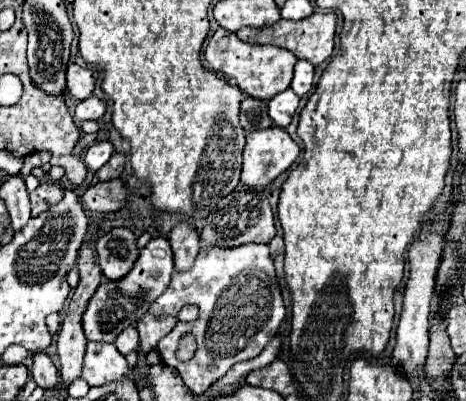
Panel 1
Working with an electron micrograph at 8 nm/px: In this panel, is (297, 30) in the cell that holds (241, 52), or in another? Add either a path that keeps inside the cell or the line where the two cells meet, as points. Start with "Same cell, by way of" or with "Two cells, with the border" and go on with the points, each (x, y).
Two cells, with the border (236, 32), (236, 35), (246, 43), (277, 45), (278, 47), (288, 49), (297, 57), (297, 60)

